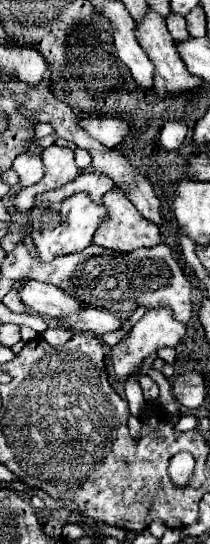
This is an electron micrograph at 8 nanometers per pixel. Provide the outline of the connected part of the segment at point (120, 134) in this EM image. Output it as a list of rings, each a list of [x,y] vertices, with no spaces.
[[[88,118],[88,120],[80,120],[80,128],[84,128],[92,138],[100,140],[102,144],[106,144],[108,148],[114,148],[118,144],[122,144],[122,140],[128,136],[130,132],[130,124],[128,120],[122,118]]]

